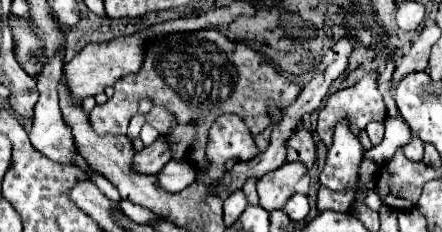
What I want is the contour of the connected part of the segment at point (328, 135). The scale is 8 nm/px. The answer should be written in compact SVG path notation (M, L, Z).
M369 74L365 78L361 78L355 86L351 88L345 88L345 90L339 90L335 94L331 94L325 102L325 106L319 110L319 120L317 120L317 128L315 128L315 138L321 140L327 150L329 150L329 144L333 144L333 132L335 132L335 126L343 120L349 122L349 130L359 136L365 126L373 120L383 120L385 118L385 102L383 102L383 96L377 88L377 74Z

